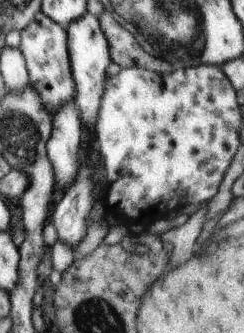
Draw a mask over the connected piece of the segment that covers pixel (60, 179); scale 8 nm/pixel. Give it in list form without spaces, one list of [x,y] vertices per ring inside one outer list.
[[[74,100],[53,113],[52,132],[46,143],[46,152],[51,160],[56,181],[55,190],[58,197],[77,177],[78,149],[82,142],[84,127],[80,120],[79,109]]]

